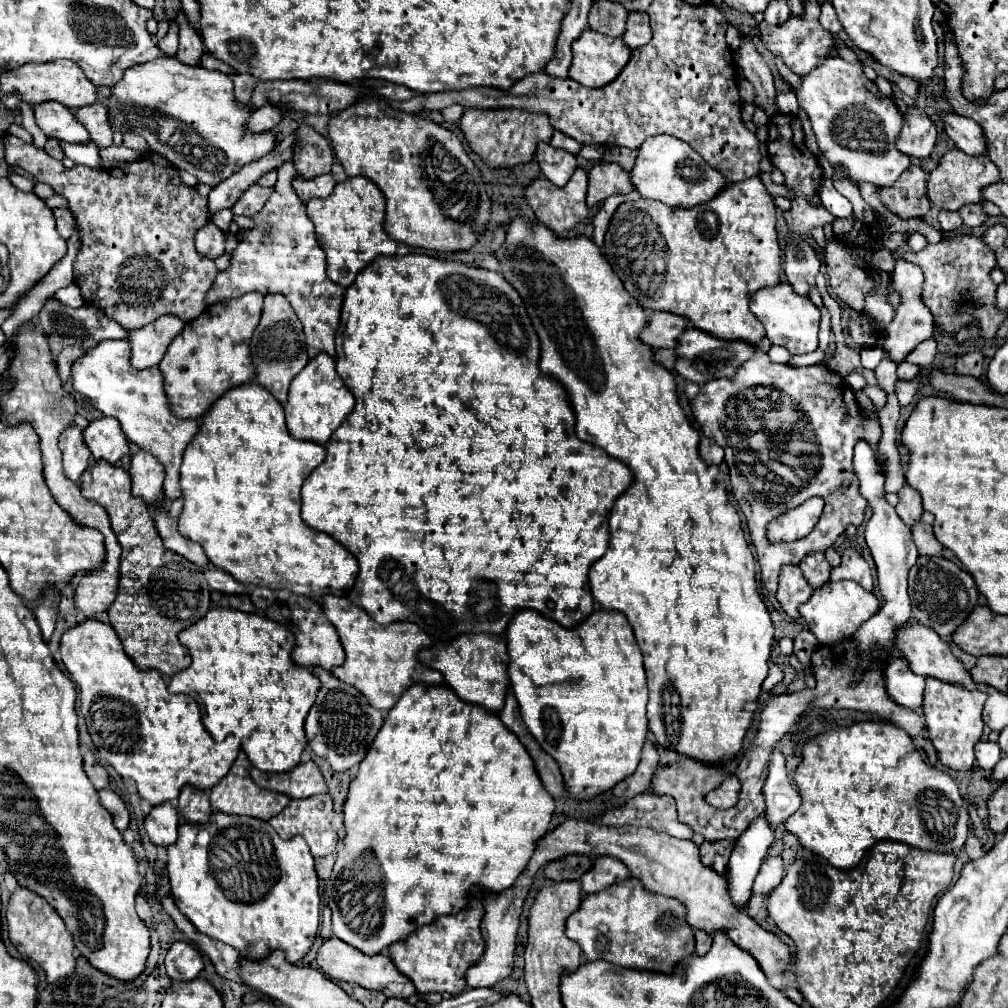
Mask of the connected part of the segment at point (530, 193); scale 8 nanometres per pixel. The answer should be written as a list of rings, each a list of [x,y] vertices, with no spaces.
[[[578,166],[566,186],[562,186],[562,188],[552,186],[552,182],[548,182],[548,178],[538,176],[536,182],[532,182],[524,188],[524,196],[528,198],[528,204],[540,222],[544,222],[554,234],[564,234],[564,232],[572,230],[578,222],[586,222],[590,216],[590,210],[586,206],[586,182],[588,182],[586,170],[582,166]]]

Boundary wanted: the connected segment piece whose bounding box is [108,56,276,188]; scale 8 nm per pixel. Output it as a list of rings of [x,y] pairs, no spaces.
[[[170,56],[124,70],[108,100],[108,120],[114,132],[136,132],[148,142],[152,152],[212,188],[274,148],[274,132],[244,132],[250,112],[252,108],[242,108],[234,102],[228,74],[188,66]]]

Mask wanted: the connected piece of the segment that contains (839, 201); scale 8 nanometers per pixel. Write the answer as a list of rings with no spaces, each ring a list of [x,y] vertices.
[[[824,180],[822,182],[822,188],[820,188],[820,198],[822,198],[822,204],[826,206],[826,210],[830,210],[834,216],[842,216],[842,218],[854,218],[854,210],[852,210],[852,204],[848,198],[844,198],[830,180]]]

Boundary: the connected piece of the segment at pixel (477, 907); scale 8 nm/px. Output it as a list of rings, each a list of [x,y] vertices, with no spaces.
[[[472,896],[458,914],[440,916],[432,924],[414,930],[408,940],[396,942],[388,948],[388,956],[396,962],[396,968],[412,980],[420,994],[460,994],[466,988],[466,970],[478,962],[486,950],[486,942],[480,932],[480,922],[484,916],[482,902]]]

